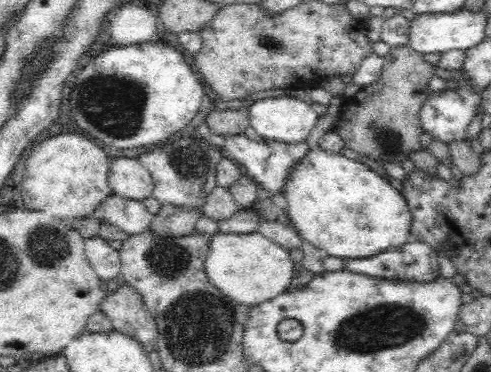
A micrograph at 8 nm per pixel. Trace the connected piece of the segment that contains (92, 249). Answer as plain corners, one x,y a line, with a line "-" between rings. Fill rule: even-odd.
84,238
84,254
102,284
113,285
121,268
119,251
103,238

